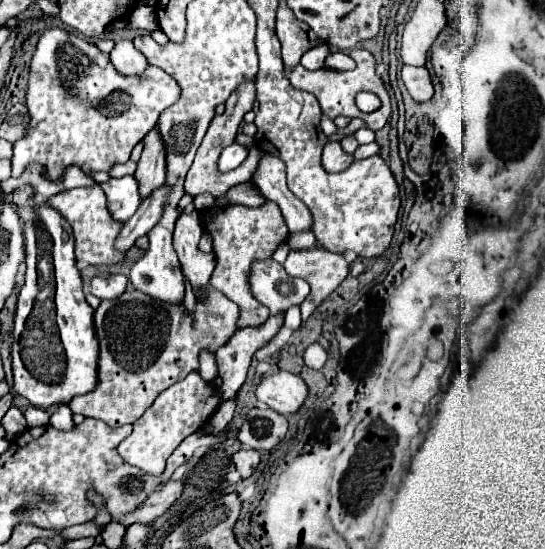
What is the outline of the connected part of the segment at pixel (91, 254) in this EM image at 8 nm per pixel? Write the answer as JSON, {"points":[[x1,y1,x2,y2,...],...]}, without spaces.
{"points":[[89,186,89,188,75,188,75,190,65,190,59,192,55,196,51,196,47,200,47,204,51,208,55,208,73,228,73,238,75,238,75,258,83,260,87,264,93,266,113,266,113,264,121,264,127,256,127,252,119,252,115,250,115,240,119,236,119,232,123,230,125,222,117,222,113,220,111,212,107,210,107,202,105,202,105,194,101,190,101,186]]}

